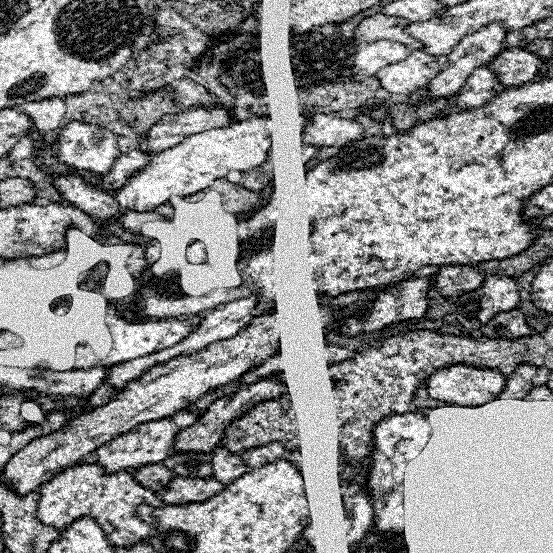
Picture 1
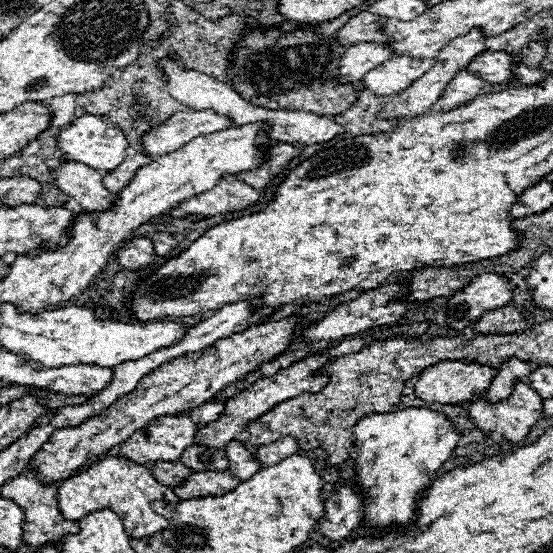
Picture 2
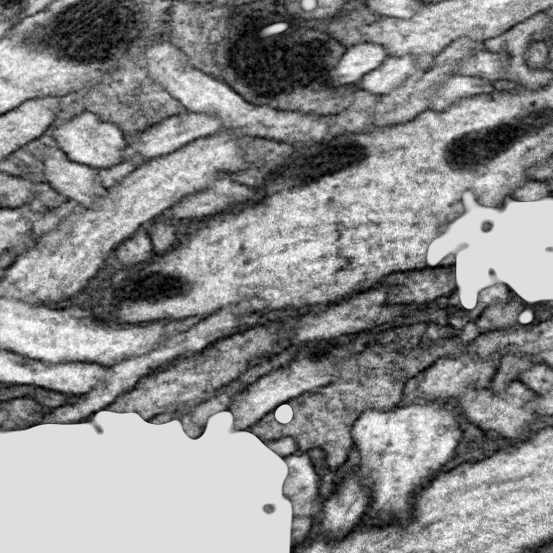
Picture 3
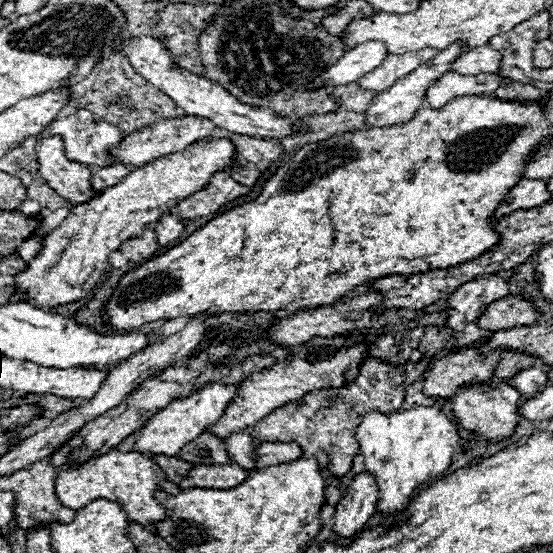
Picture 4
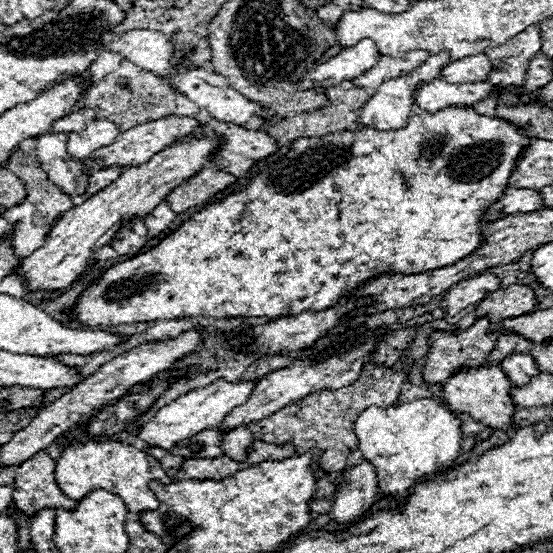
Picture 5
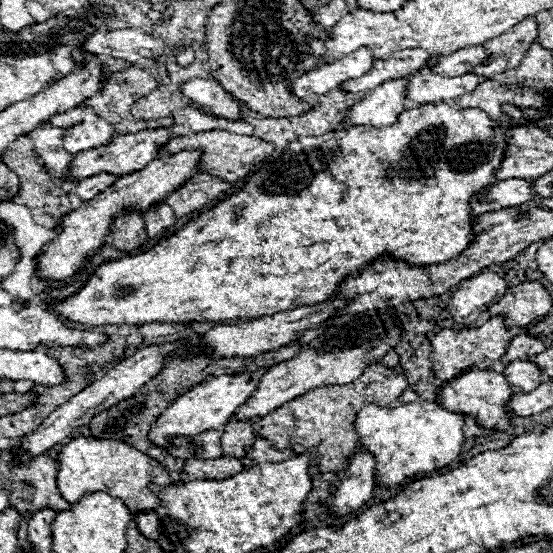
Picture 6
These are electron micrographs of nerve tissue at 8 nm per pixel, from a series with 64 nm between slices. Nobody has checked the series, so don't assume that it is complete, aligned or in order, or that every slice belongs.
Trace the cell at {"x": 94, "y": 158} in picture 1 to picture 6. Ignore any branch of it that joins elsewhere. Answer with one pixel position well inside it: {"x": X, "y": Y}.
{"x": 93, "y": 133}

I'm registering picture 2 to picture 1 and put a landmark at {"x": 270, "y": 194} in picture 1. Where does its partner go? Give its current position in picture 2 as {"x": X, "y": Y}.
{"x": 283, "y": 192}

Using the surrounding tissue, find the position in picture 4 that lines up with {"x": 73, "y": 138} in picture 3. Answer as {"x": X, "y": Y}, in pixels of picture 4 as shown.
{"x": 70, "y": 137}

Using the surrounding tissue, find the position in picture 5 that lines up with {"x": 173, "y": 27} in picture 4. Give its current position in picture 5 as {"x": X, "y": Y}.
{"x": 185, "y": 22}

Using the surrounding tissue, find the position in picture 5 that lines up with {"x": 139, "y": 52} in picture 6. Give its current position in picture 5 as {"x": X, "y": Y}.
{"x": 139, "y": 50}

